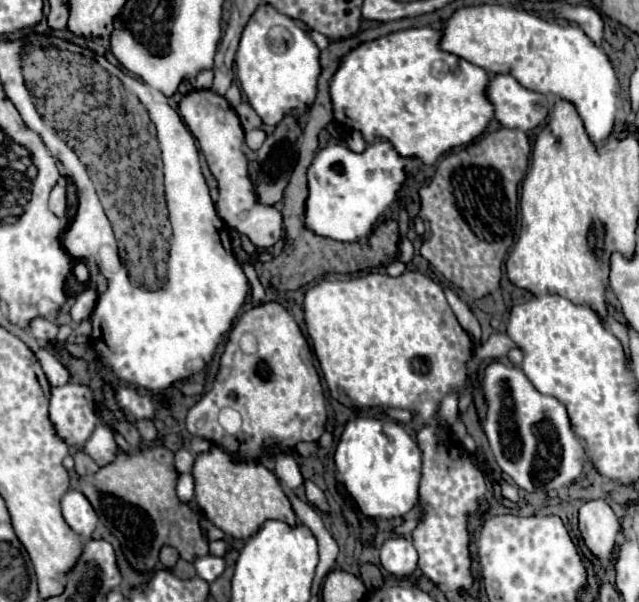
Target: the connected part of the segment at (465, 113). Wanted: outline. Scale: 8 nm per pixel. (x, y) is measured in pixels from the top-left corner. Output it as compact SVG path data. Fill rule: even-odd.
M429 26L407 28L365 42L343 56L329 88L335 120L351 130L359 130L365 142L373 142L377 136L389 138L401 156L415 158L423 164L433 164L441 154L473 142L487 128L495 114L495 108L487 98L489 72L441 50L441 36L441 30Z

